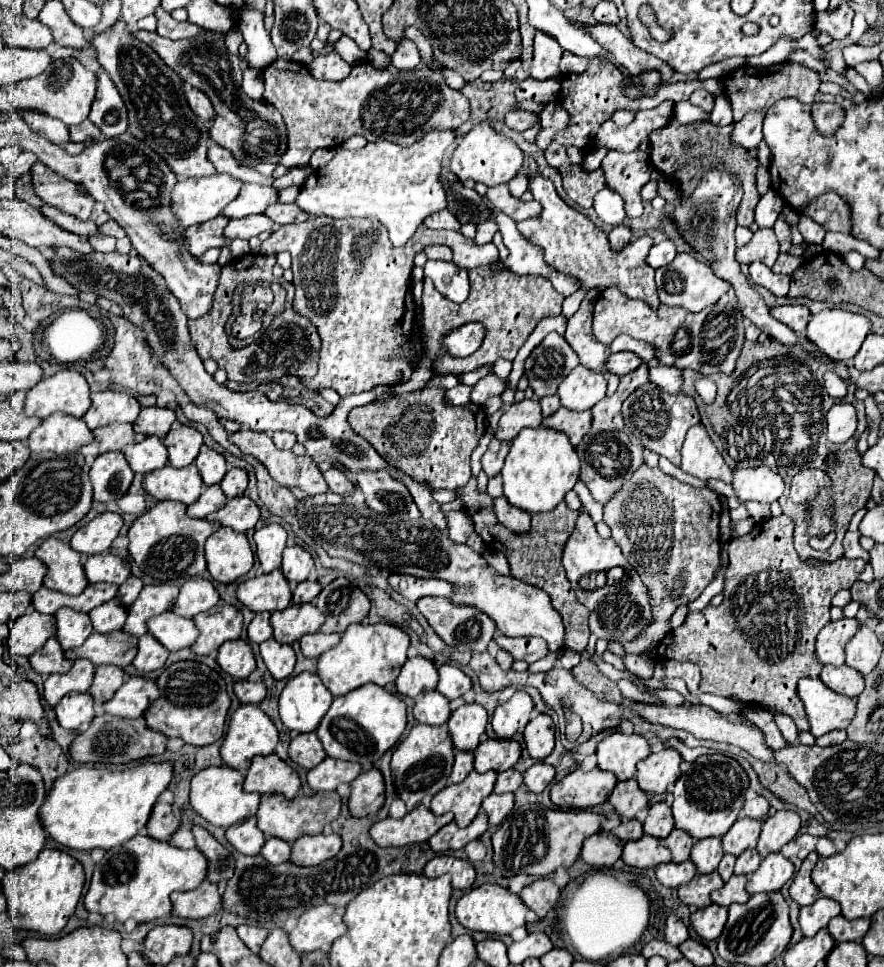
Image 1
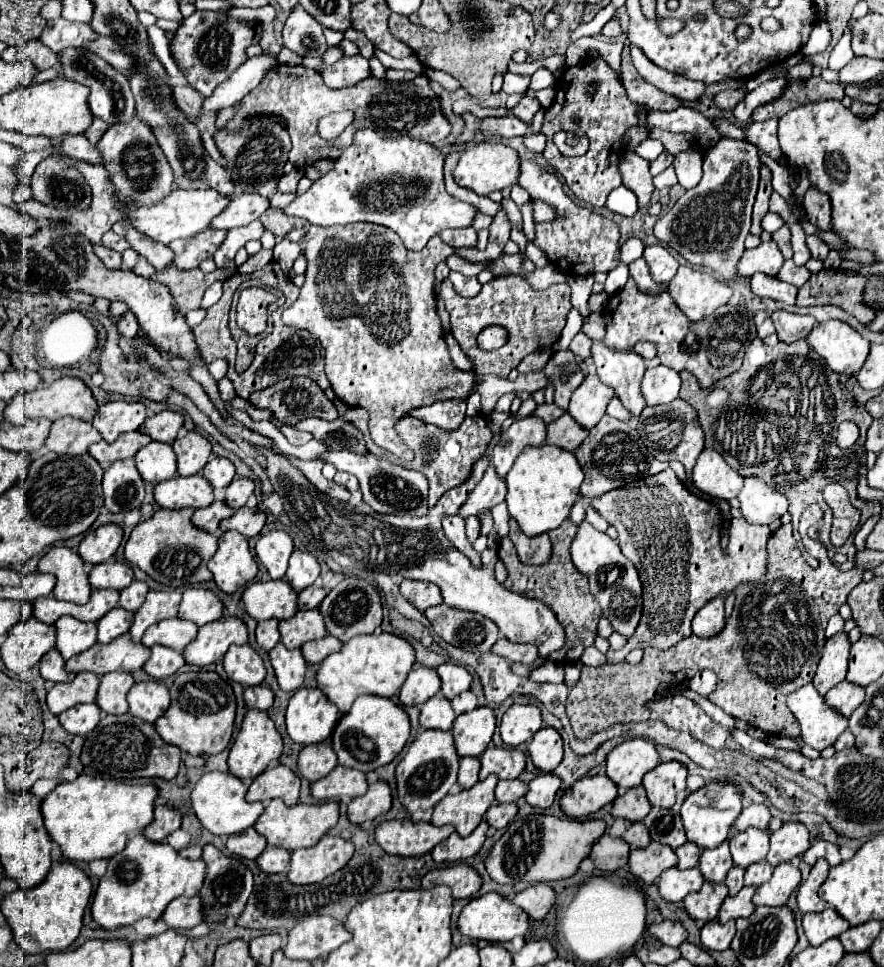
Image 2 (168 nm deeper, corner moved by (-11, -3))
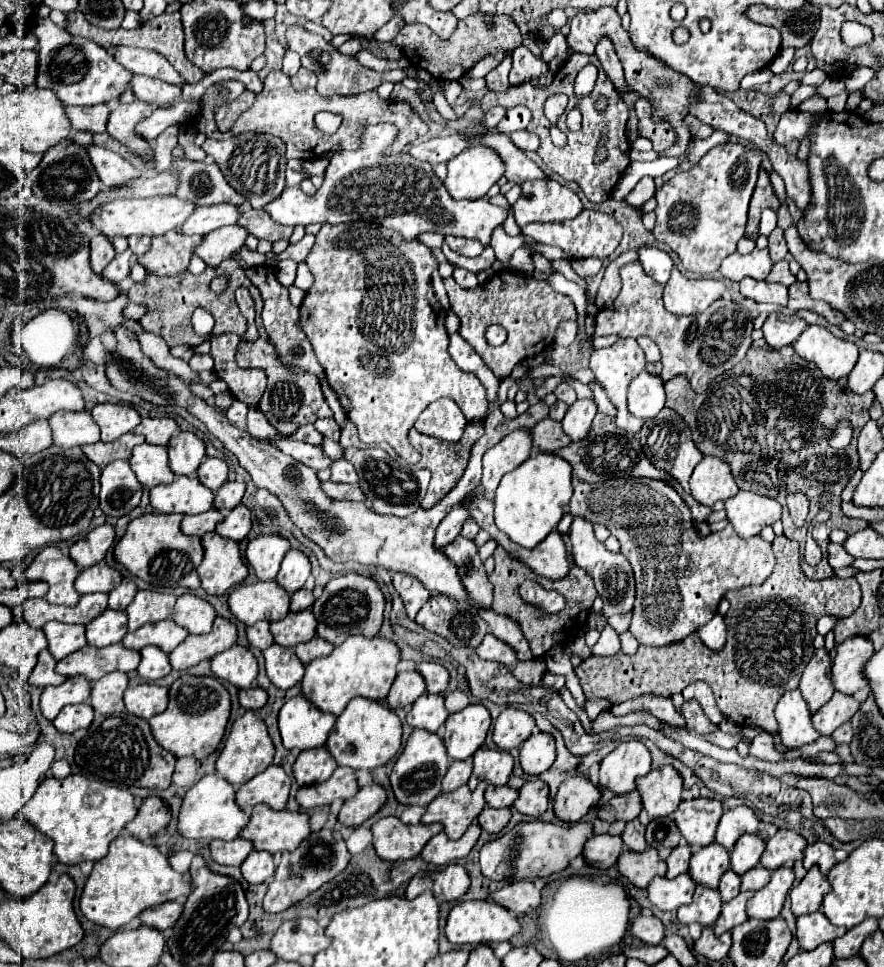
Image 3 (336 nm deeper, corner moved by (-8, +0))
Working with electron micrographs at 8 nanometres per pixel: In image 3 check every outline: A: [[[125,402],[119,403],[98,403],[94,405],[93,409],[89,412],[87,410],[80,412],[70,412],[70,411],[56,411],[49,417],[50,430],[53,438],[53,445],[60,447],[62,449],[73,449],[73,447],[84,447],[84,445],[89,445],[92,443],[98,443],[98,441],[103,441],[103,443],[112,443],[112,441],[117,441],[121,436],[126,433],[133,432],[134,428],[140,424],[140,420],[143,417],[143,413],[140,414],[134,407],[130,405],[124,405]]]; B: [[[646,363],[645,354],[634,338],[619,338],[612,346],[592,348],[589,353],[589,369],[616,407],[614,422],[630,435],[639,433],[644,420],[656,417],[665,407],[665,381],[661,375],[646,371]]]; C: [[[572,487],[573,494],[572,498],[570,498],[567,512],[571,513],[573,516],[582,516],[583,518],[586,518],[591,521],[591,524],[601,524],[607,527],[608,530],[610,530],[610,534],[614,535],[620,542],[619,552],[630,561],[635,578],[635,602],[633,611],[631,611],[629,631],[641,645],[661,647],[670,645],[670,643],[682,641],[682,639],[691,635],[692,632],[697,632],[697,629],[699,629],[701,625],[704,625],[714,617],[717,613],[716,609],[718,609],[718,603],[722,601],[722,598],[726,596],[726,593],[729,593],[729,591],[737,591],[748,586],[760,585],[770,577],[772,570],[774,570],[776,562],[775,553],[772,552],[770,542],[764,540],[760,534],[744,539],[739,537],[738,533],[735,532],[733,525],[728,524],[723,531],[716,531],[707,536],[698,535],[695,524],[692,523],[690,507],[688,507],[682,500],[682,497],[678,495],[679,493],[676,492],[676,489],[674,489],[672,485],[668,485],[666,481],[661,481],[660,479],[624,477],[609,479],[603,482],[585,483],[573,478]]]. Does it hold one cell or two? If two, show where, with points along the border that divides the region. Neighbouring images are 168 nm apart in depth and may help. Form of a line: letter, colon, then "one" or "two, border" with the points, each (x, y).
A: two, border (89, 411), (91, 418), (98, 428), (101, 439)
B: two, border (644, 370), (629, 383), (626, 393), (627, 408), (635, 416), (643, 420)
C: one

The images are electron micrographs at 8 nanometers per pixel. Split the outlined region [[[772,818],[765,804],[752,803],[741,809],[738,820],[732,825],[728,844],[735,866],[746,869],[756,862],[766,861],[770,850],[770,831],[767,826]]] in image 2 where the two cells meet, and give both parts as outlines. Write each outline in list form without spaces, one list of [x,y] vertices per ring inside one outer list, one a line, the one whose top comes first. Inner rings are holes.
[[[752,803],[741,809],[738,820],[732,825],[733,832],[742,832],[746,828],[759,828],[760,830],[768,830],[767,826],[772,818],[769,808],[765,804]]]
[[[752,827],[742,832],[731,832],[728,844],[734,865],[746,869],[756,862],[766,861],[770,850],[770,831]]]

